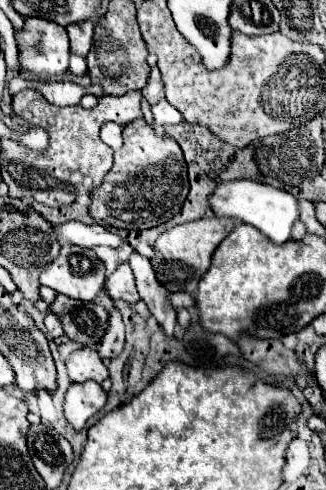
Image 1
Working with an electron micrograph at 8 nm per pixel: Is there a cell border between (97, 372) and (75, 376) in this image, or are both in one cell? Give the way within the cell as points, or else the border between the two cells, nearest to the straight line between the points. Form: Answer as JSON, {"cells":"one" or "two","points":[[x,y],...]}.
{"cells":"one","points":[[93,364],[76,373]]}

